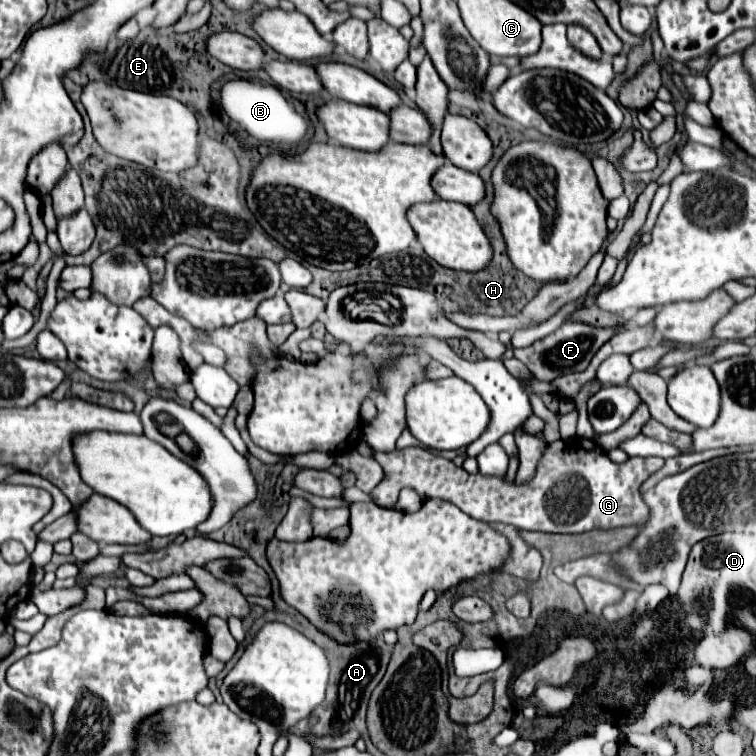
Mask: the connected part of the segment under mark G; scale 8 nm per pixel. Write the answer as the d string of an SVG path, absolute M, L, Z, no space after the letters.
M569 438L547 444L537 464L535 476L527 484L515 484L505 476L469 474L451 460L431 454L425 448L403 448L393 452L371 454L385 470L387 478L375 486L369 496L377 506L393 508L403 486L417 490L425 498L443 498L459 506L465 514L481 522L513 524L519 530L537 532L589 532L593 528L615 528L645 522L649 506L645 506L639 486L663 468L663 458L629 458L623 464L611 462L607 452L587 438Z

